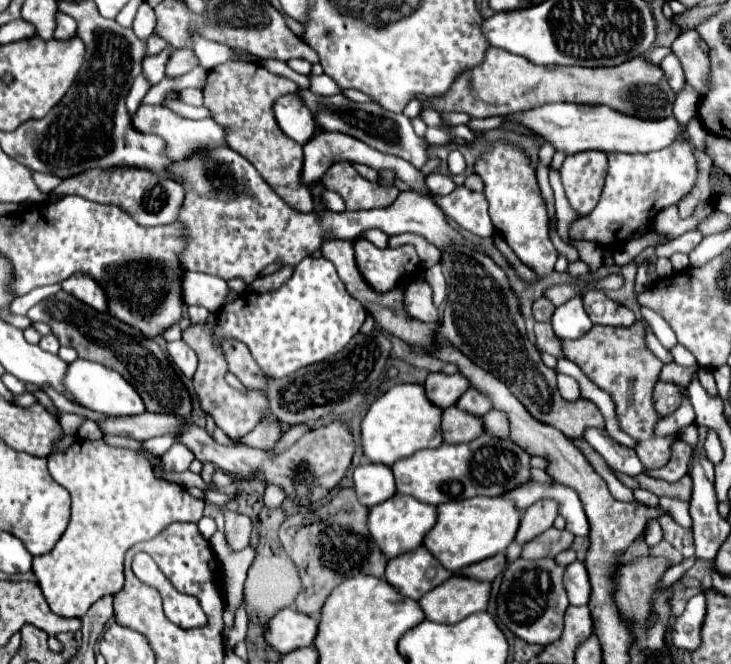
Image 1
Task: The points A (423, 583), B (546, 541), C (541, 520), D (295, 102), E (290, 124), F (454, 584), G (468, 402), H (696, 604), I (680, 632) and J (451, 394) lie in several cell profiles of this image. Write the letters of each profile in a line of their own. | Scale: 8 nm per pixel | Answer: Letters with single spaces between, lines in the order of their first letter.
A
B
C
D E
F
G
H I
J

